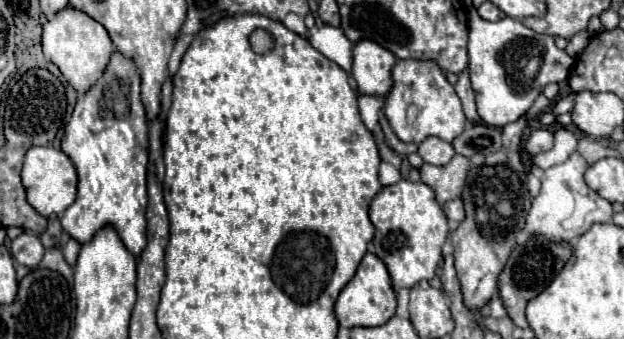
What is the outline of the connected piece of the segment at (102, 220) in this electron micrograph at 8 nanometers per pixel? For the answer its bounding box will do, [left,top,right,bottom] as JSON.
[60,53,148,257]

